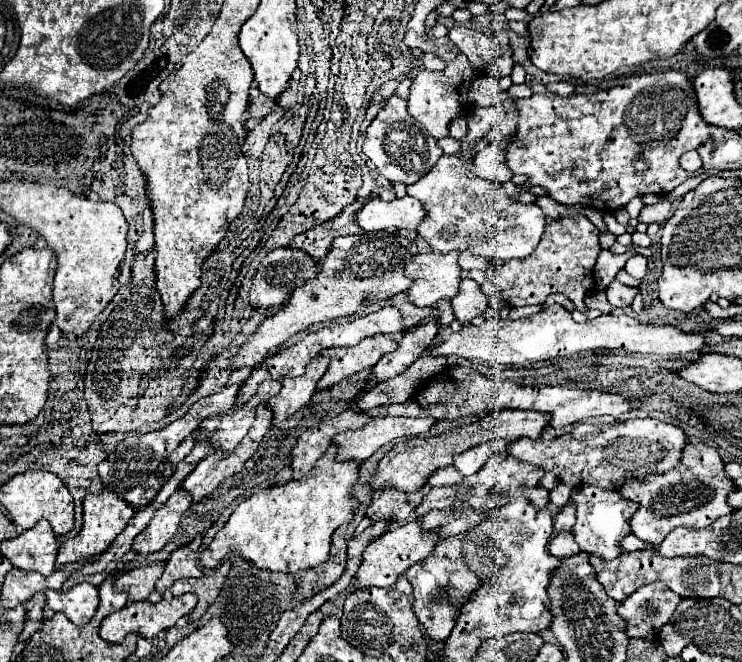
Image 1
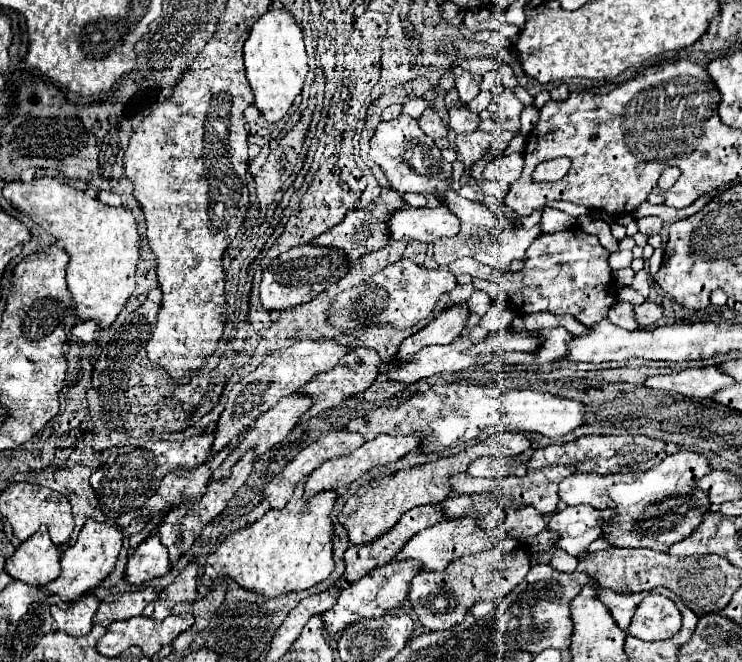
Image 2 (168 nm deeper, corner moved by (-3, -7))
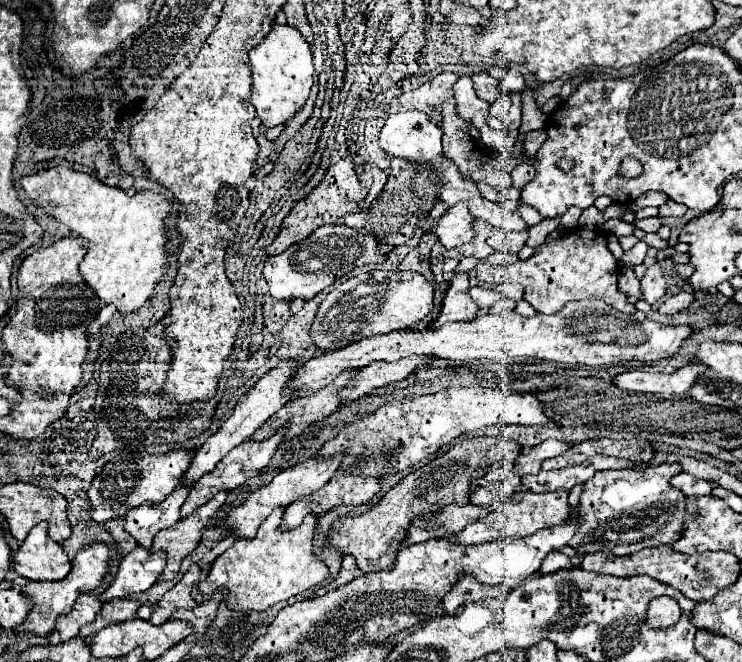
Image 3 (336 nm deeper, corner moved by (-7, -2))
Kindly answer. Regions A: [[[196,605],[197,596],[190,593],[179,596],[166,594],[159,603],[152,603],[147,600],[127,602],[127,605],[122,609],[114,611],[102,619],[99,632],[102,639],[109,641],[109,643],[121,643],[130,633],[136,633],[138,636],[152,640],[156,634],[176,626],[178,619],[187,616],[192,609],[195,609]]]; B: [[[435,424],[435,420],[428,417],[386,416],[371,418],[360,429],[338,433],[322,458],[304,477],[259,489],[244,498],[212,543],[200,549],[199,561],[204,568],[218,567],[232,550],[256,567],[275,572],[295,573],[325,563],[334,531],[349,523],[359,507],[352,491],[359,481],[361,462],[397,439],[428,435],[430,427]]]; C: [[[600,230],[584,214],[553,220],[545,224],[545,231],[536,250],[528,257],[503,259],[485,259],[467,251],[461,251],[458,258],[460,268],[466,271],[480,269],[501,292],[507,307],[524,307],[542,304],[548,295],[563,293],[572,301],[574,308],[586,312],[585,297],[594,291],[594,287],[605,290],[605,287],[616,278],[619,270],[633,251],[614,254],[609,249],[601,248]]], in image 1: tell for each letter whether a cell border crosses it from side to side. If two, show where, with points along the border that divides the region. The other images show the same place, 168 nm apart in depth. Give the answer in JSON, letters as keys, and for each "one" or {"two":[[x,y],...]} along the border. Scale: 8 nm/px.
{"A":"one","B":{"two":[[333,441],[337,447],[335,457],[338,460],[353,459],[360,462]]},"C":{"two":[[601,248],[597,252],[592,270],[595,286]]}}

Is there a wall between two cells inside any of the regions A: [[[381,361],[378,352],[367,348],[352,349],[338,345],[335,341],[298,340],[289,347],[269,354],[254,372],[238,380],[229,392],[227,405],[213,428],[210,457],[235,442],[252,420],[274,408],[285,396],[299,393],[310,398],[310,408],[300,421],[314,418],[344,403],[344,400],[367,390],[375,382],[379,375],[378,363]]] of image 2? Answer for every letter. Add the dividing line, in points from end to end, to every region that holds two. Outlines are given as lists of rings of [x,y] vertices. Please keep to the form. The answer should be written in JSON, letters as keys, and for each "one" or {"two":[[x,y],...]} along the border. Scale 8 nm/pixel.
{"A":{"two":[[351,348],[331,369],[315,375],[298,392]]}}

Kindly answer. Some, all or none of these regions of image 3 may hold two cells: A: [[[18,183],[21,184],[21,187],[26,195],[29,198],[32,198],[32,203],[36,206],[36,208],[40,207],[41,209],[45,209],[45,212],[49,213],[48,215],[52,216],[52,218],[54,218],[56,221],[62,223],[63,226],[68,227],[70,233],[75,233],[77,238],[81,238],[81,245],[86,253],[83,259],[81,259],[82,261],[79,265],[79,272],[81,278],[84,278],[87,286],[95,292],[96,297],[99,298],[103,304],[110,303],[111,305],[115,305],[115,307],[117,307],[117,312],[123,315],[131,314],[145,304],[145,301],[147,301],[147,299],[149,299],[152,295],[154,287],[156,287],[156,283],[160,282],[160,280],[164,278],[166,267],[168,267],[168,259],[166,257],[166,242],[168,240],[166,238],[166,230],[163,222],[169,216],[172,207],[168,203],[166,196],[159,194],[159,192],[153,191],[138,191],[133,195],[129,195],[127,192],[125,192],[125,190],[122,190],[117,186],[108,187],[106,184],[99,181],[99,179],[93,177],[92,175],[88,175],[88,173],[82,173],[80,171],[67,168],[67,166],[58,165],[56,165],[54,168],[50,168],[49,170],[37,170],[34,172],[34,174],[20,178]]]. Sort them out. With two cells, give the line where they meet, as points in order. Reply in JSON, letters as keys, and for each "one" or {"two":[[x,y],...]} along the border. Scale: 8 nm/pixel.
{"A":"one"}

